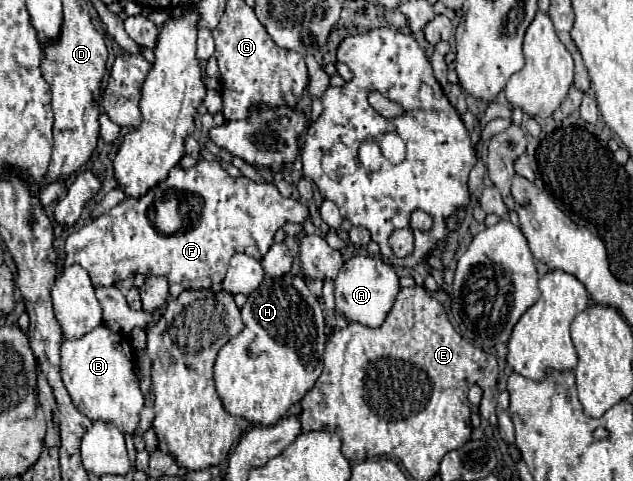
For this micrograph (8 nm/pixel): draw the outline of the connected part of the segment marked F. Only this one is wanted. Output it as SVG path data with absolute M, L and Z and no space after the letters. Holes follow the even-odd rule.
M200 160L194 168L188 168L188 170L176 166L170 174L174 176L158 182L138 200L126 198L122 204L114 206L106 214L94 218L90 224L72 232L66 240L66 248L64 248L66 258L64 258L62 270L66 270L66 266L80 264L90 274L90 280L94 286L114 286L116 282L126 280L128 276L140 272L144 276L150 276L150 274L164 276L168 282L182 284L184 288L210 288L214 282L224 280L228 262L236 252L244 252L260 260L274 244L276 230L284 228L286 222L304 224L310 218L310 210L306 204L294 198L284 198L274 184L256 184L248 178L232 178L216 160ZM172 196L180 196L180 198L190 196L190 216L186 216L186 220L190 220L190 230L184 228L178 234L164 236L154 226L150 212L154 212L154 206L160 198L168 200Z

